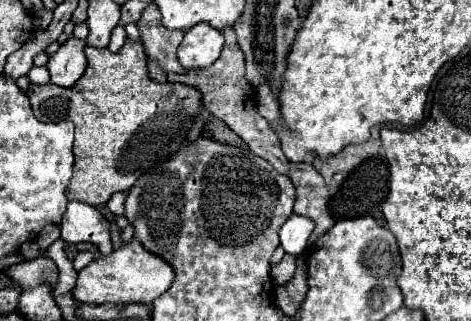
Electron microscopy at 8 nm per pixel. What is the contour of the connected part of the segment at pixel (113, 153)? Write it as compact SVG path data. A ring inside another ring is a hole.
M130 39L124 43L120 53L110 53L108 49L86 47L84 49L88 65L78 83L70 89L56 87L52 83L46 85L30 85L26 91L34 115L42 121L62 121L70 119L76 125L76 143L74 143L74 175L66 187L66 197L72 201L82 201L88 205L104 205L112 193L126 191L134 185L136 177L140 177L146 169L150 169L158 159L172 155L186 139L192 127L192 117L202 111L208 117L200 101L200 93L194 87L180 83L156 83L144 73L146 53L142 43L132 43Z

